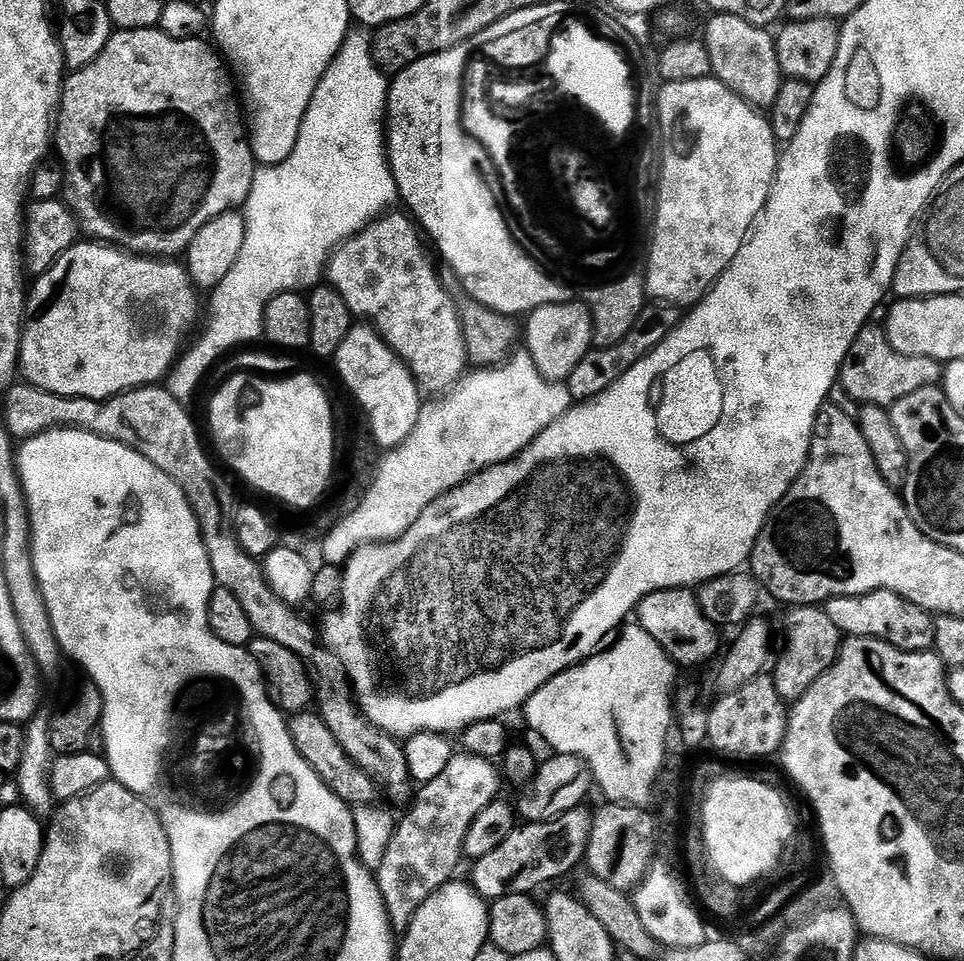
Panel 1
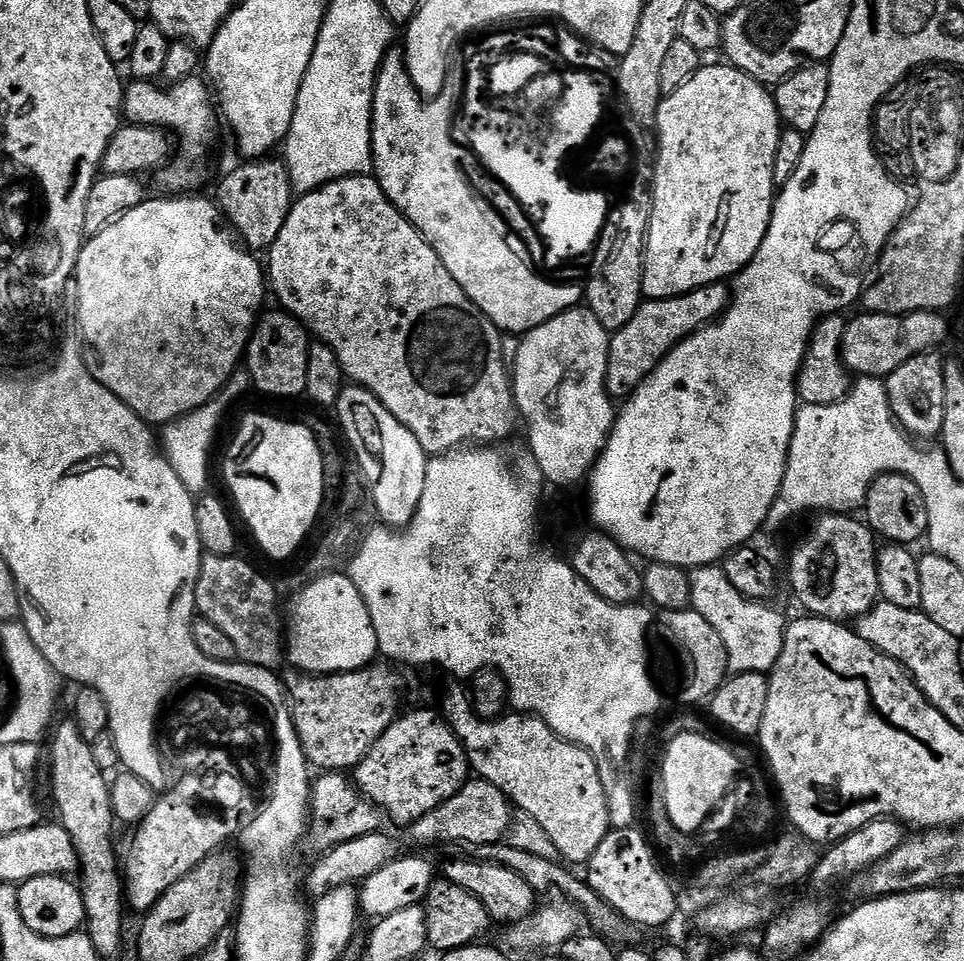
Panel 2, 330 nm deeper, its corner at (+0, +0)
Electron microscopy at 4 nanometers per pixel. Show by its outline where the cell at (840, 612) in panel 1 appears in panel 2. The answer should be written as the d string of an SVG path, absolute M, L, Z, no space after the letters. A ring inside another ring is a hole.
M848 514L821 515L817 519L820 521L793 550L788 580L805 613L824 620L856 622L881 599L876 565L877 541L867 523L852 519L856 518Z

